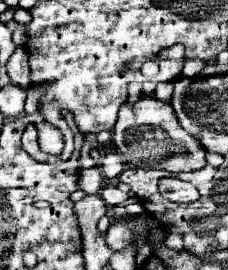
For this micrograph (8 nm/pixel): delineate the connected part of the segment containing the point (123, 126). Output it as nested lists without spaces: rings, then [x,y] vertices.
[[[152,96],[140,98],[136,104],[122,104],[118,122],[114,126],[112,142],[118,152],[122,154],[134,154],[142,162],[154,162],[154,160],[176,160],[184,162],[184,166],[168,166],[168,172],[192,172],[206,166],[204,150],[202,146],[186,134],[184,128],[180,128],[178,118],[174,116],[174,110],[170,104],[164,104]]]

